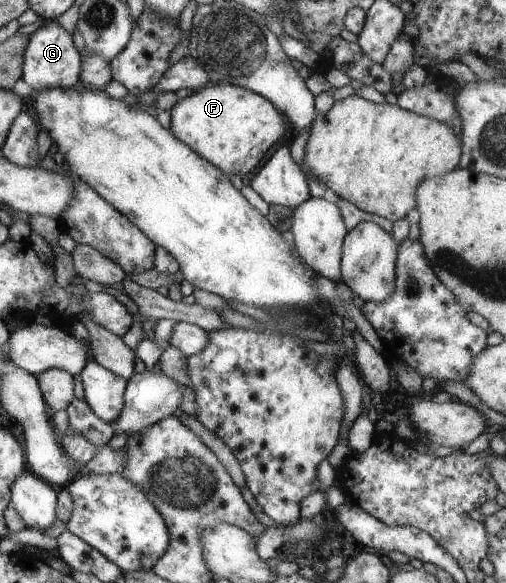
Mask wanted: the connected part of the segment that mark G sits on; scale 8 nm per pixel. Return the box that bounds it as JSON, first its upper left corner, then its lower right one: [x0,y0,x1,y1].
[21,20,81,90]

